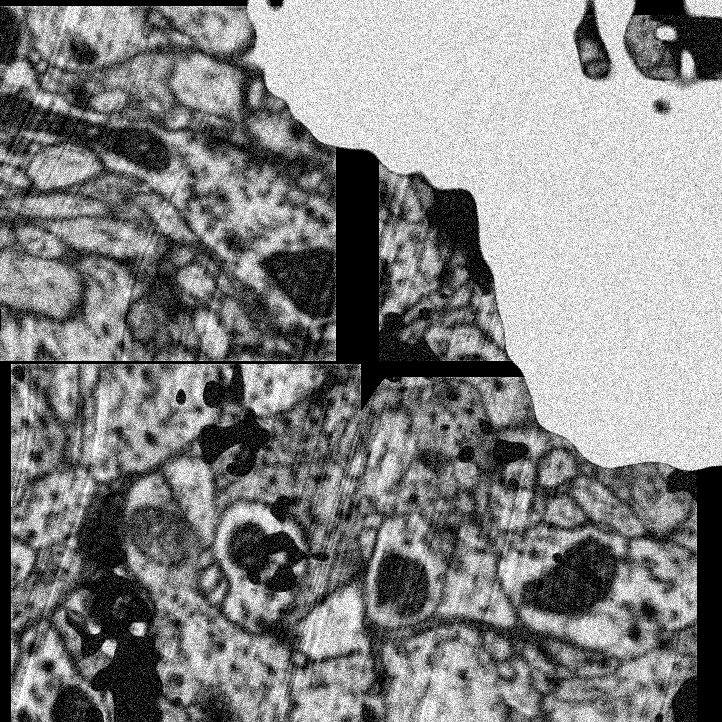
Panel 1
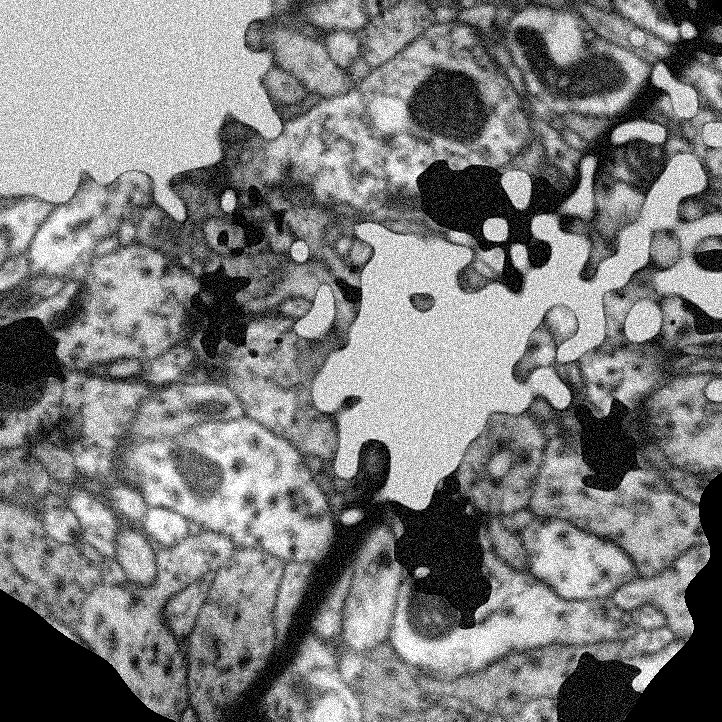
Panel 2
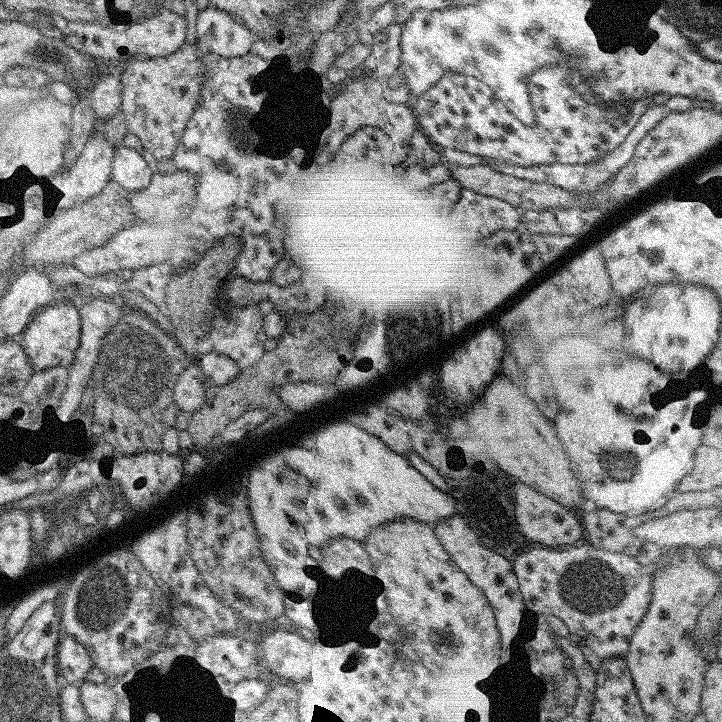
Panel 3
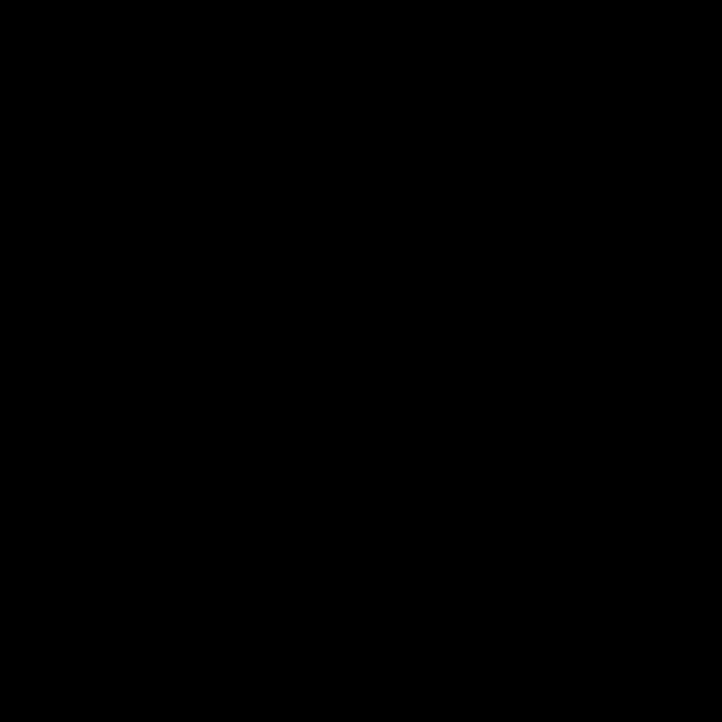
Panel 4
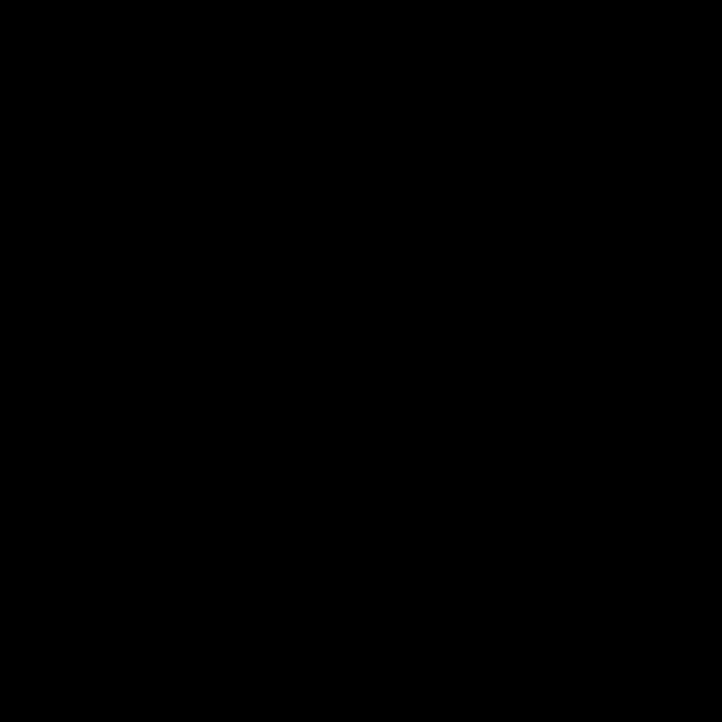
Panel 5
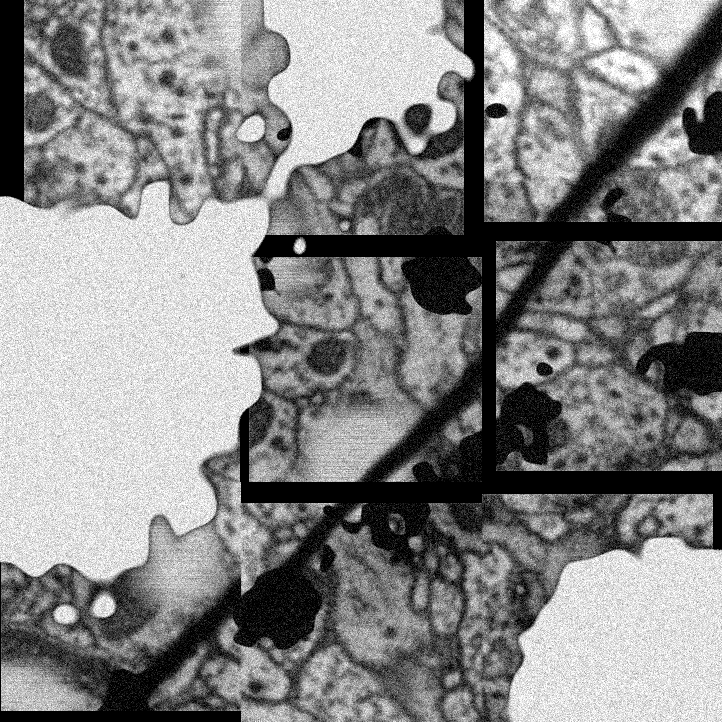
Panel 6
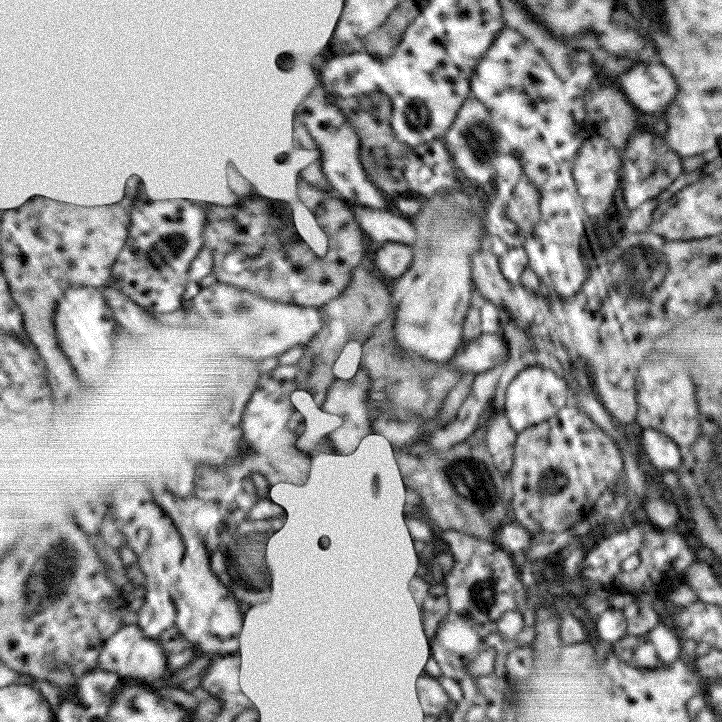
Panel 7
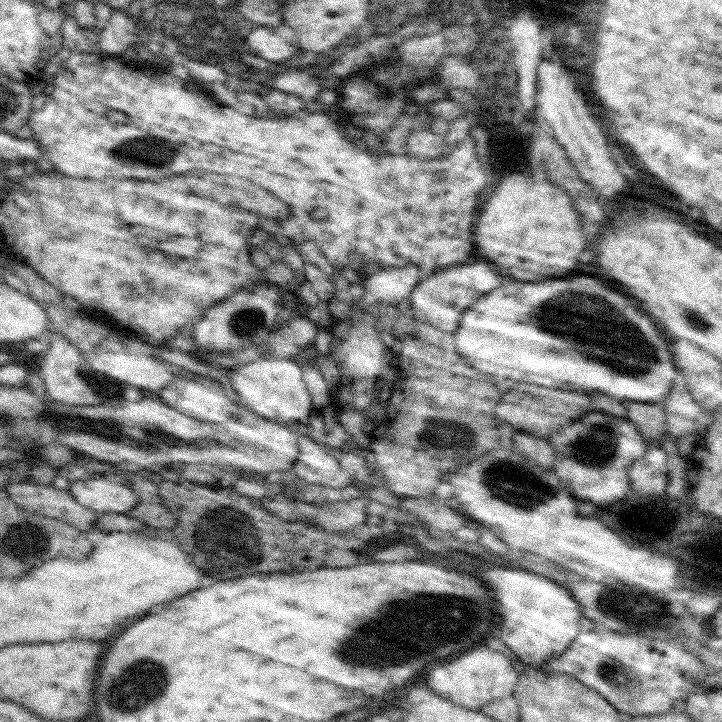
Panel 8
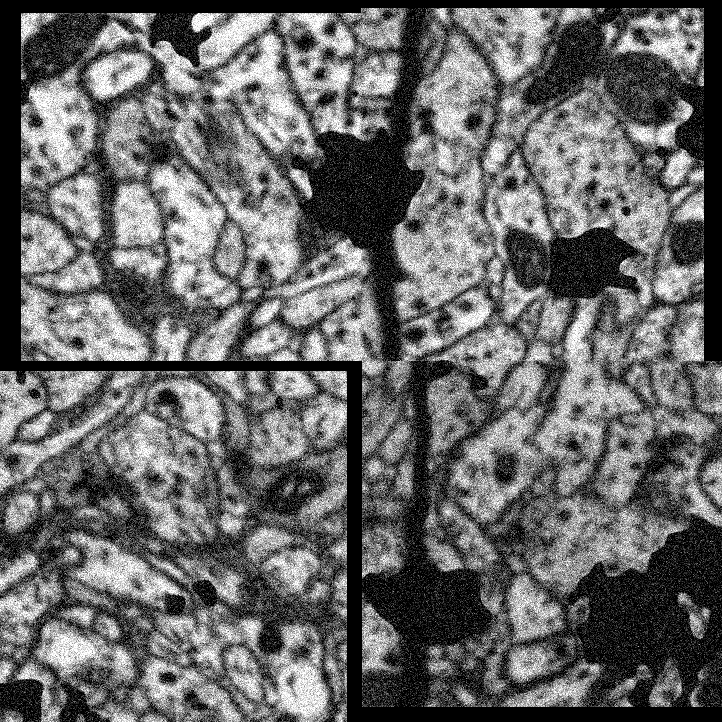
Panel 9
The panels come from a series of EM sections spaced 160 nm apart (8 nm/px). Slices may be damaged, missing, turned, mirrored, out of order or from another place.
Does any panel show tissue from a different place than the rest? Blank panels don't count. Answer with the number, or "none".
8

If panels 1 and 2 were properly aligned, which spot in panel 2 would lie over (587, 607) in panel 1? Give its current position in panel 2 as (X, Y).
(207, 451)

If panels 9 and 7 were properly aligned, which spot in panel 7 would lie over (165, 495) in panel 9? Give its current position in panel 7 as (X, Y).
(554, 497)

